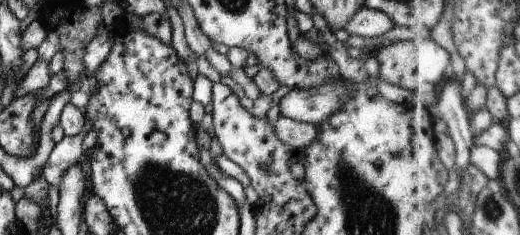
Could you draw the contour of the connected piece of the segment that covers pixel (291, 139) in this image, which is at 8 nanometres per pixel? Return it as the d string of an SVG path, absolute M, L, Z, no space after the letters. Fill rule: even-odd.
M279 116L274 122L274 135L284 145L302 150L316 139L316 124L293 121Z

